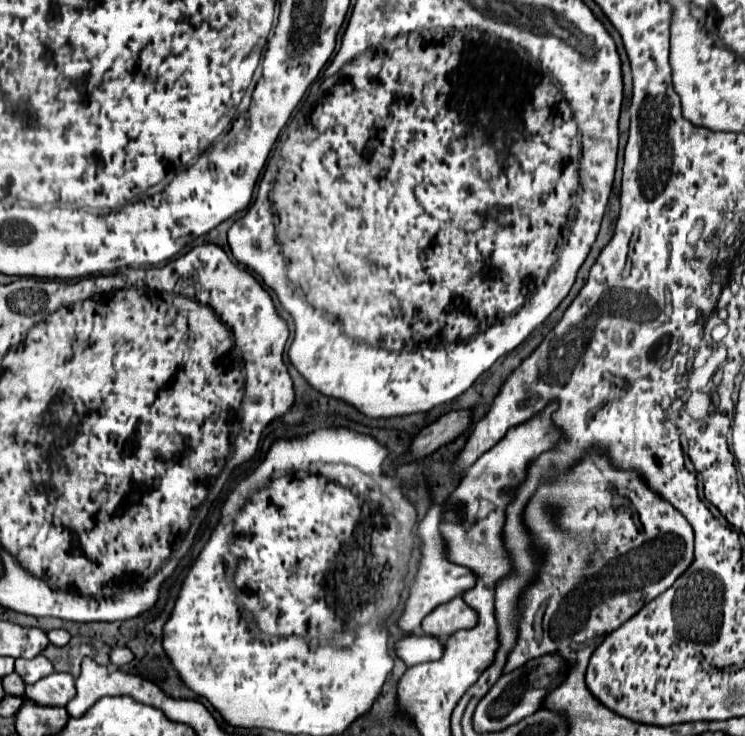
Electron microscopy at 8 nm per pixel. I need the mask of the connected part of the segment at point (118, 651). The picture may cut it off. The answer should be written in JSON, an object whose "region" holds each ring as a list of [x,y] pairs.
{"region":[[[113,648],[113,652],[111,652],[111,662],[113,662],[115,666],[129,664],[133,658],[135,658],[135,656],[133,656],[133,652],[131,652],[131,650],[127,650],[127,648]]]}

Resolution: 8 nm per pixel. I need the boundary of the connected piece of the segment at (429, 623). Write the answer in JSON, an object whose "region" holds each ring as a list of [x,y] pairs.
{"region":[[[453,598],[439,608],[435,608],[423,620],[423,632],[447,640],[453,632],[461,628],[473,628],[477,624],[477,612],[465,604],[465,600]]]}

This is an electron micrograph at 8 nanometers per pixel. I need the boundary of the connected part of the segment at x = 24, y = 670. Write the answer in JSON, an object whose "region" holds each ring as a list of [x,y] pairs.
{"region":[[[37,656],[33,660],[15,660],[15,672],[23,678],[25,684],[35,684],[43,676],[49,676],[55,672],[53,664],[45,656]]]}

